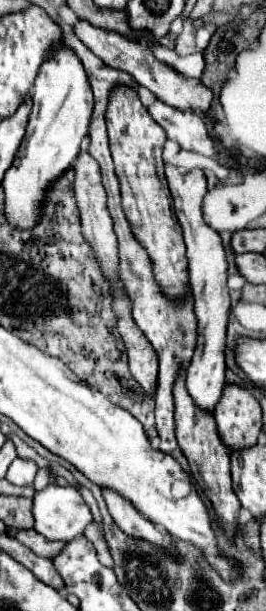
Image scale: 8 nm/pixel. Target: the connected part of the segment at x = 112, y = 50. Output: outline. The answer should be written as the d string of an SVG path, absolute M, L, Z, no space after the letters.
M80 20L76 26L74 26L74 32L78 34L78 38L82 38L82 42L96 54L104 60L104 64L112 66L112 68L120 68L124 72L128 72L130 76L134 76L134 80L140 84L140 86L146 86L158 100L162 100L164 104L168 106L174 106L178 110L184 110L184 112L208 112L210 104L212 104L212 90L208 86L202 84L200 78L190 78L190 76L184 76L180 72L176 72L170 64L158 60L154 56L154 52L146 46L146 44L138 44L134 40L128 40L124 38L122 34L118 32L110 32L110 30L100 30L100 28L94 28L92 24Z

